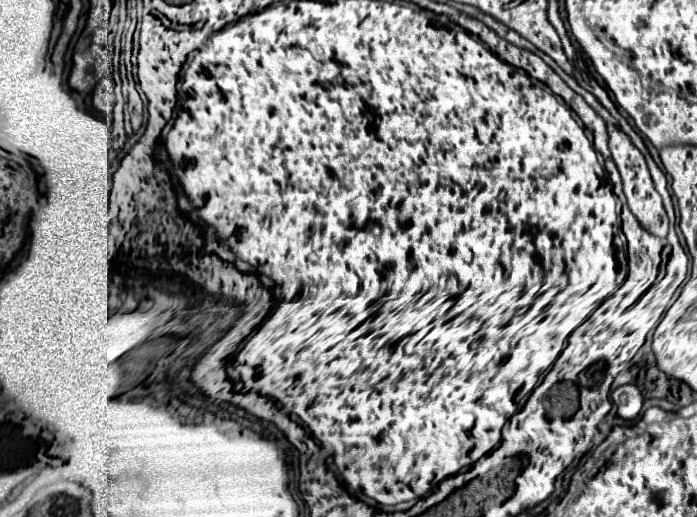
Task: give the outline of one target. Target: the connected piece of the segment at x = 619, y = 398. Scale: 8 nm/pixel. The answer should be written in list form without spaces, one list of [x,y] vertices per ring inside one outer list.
[[[621,385],[611,393],[613,403],[617,405],[617,415],[621,419],[635,419],[643,405],[643,395],[635,385]]]

